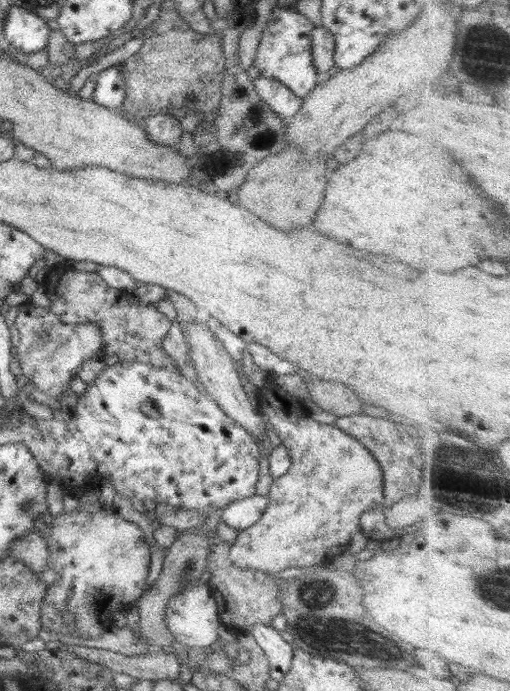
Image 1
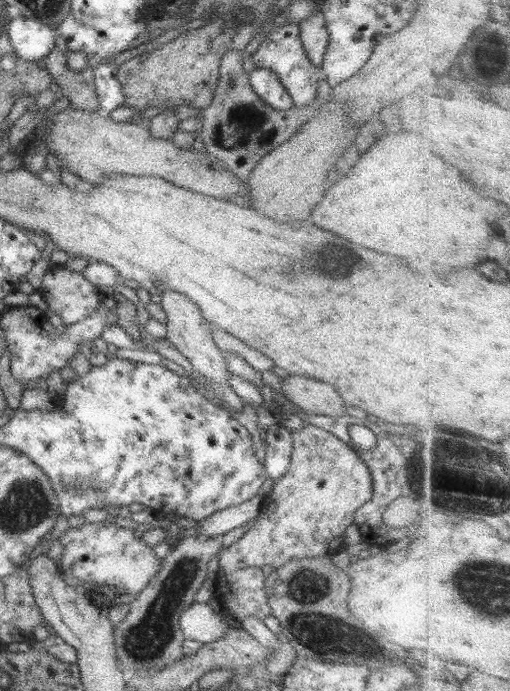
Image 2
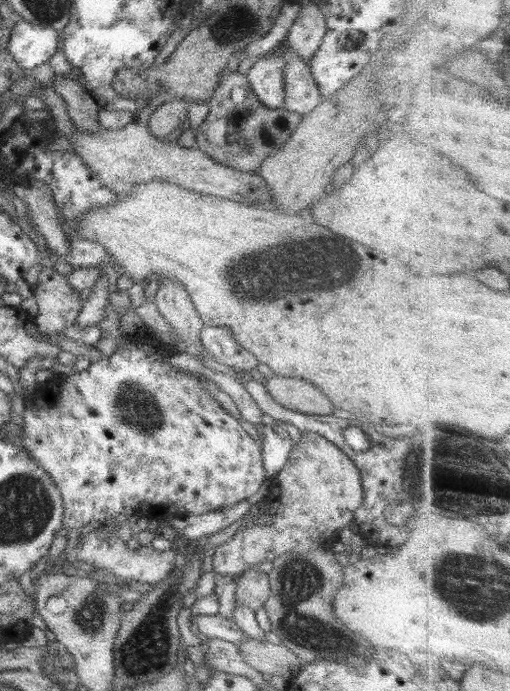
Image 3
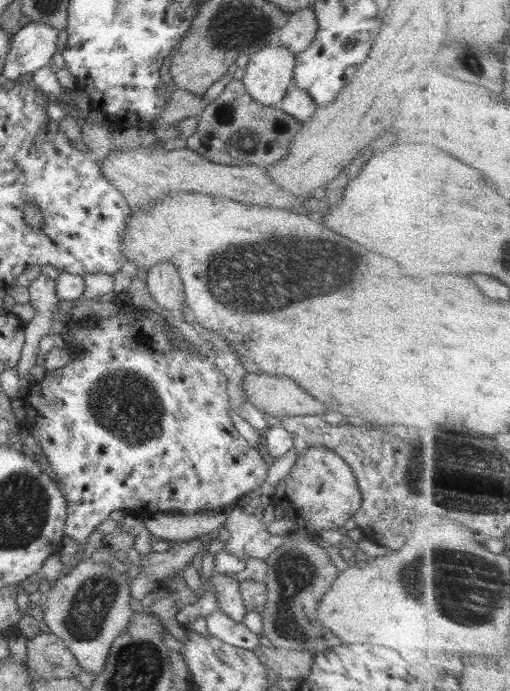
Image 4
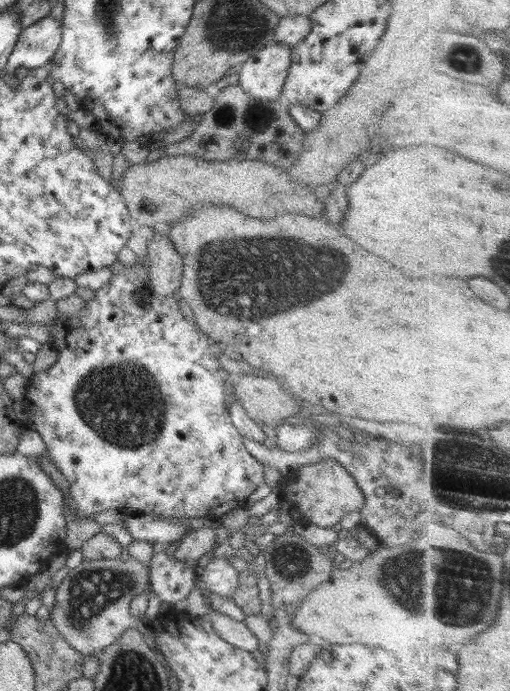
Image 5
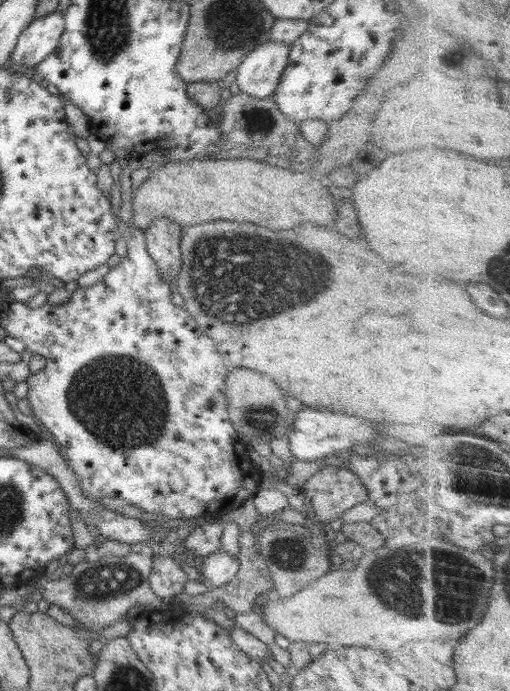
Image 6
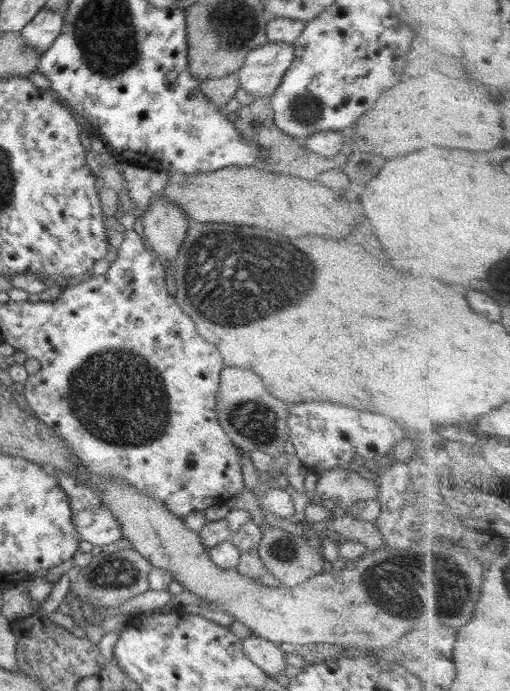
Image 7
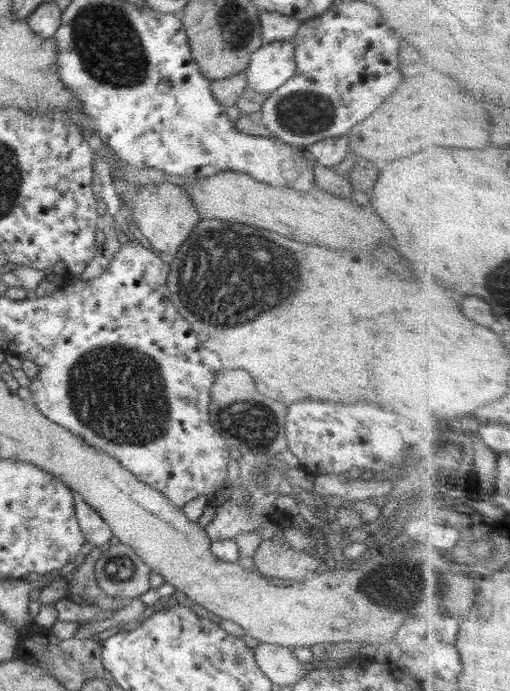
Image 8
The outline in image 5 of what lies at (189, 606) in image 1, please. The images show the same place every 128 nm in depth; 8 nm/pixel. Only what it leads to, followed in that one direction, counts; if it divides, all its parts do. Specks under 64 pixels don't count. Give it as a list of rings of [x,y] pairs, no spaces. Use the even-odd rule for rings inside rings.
[[[209,606],[208,620],[212,623],[218,636],[242,650],[253,651],[258,649],[259,640],[254,633],[243,623],[230,616],[220,614],[215,606]]]

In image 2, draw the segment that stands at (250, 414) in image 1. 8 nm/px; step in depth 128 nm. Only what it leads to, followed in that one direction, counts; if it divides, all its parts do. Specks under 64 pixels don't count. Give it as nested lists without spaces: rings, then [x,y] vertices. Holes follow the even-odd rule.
[[[163,289],[162,296],[157,300],[162,305],[162,310],[164,310],[166,316],[168,316],[168,322],[166,322],[167,335],[165,338],[178,349],[178,352],[182,353],[182,356],[186,356],[188,362],[192,364],[196,372],[199,372],[200,376],[204,376],[210,382],[207,389],[209,392],[224,400],[234,412],[242,412],[244,403],[227,383],[227,378],[232,374],[227,369],[225,354],[216,346],[209,324],[203,318],[200,309],[182,293],[170,289]]]

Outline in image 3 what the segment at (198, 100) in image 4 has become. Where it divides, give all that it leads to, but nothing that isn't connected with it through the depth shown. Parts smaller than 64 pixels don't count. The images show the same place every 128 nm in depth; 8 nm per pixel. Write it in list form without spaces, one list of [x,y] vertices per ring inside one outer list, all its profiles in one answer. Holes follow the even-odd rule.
[[[182,98],[167,100],[156,108],[148,120],[149,131],[156,137],[166,137],[176,130],[177,126],[184,125],[186,121],[184,101]]]

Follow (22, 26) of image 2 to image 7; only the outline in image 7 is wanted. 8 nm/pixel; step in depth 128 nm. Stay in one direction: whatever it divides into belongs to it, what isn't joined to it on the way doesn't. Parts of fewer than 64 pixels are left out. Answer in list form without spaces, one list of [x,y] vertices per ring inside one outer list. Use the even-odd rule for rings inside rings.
[[[42,8],[20,31],[22,42],[42,54],[52,47],[56,37],[61,34],[63,22],[59,12]]]

